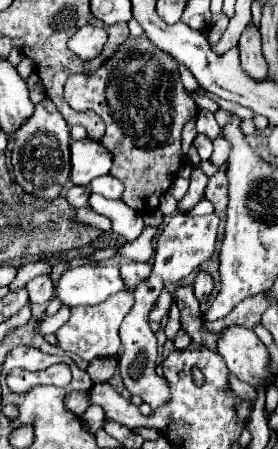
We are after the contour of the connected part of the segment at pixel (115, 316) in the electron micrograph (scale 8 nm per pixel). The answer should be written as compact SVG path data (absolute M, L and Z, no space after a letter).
M120 290L118 294L108 296L100 304L70 308L70 320L56 332L58 346L66 352L78 354L86 362L90 362L94 358L102 358L102 356L116 356L116 352L120 348L120 324L132 306L134 306L134 292Z

